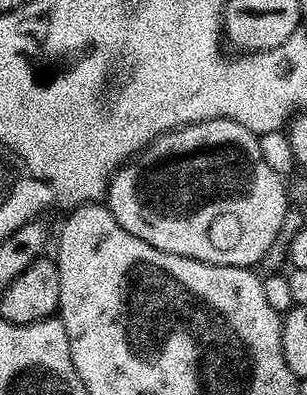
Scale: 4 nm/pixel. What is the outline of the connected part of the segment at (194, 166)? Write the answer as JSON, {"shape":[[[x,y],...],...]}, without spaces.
{"shape":[[[212,118],[206,122],[191,122],[187,126],[179,126],[175,130],[162,134],[160,138],[155,139],[150,146],[146,146],[135,160],[130,160],[117,171],[109,180],[109,189],[107,191],[107,205],[115,220],[131,232],[131,236],[139,236],[139,240],[147,240],[155,248],[163,252],[171,252],[179,256],[194,258],[207,264],[216,266],[243,266],[246,268],[256,267],[256,262],[266,257],[269,251],[274,249],[277,237],[284,231],[287,226],[287,219],[290,217],[289,211],[289,194],[285,191],[286,179],[280,174],[276,174],[263,160],[263,152],[259,152],[257,143],[258,135],[252,134],[243,124],[235,124],[226,118]]]}

